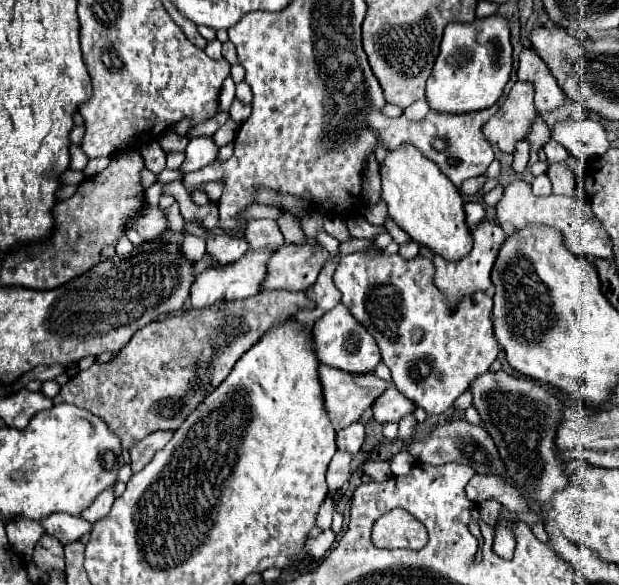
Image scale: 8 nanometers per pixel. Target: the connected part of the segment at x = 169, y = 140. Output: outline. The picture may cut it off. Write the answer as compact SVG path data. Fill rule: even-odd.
M166 129L166 131L162 133L162 137L158 139L158 143L160 143L160 147L162 147L166 153L170 153L170 151L184 151L186 145L188 145L188 137L178 135L174 129Z

